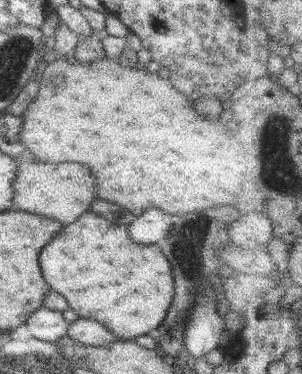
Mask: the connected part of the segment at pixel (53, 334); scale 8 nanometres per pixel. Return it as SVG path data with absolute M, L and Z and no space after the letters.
M41 307L33 314L29 314L25 326L33 338L45 342L56 342L66 334L68 324L63 320L62 312L53 312Z

